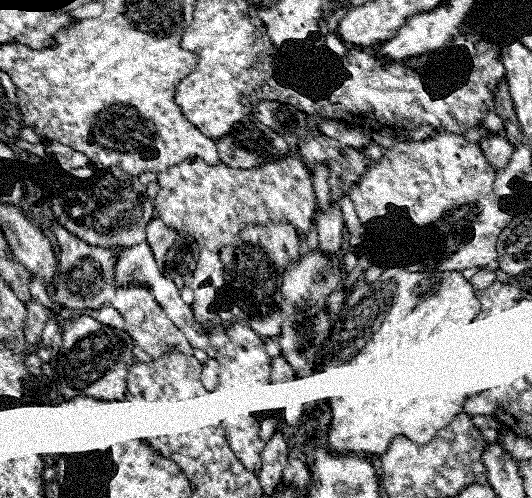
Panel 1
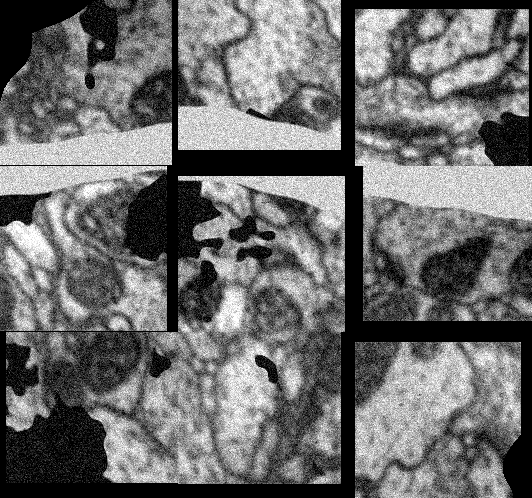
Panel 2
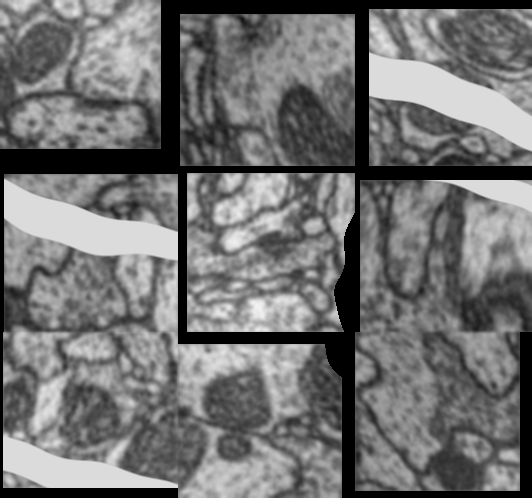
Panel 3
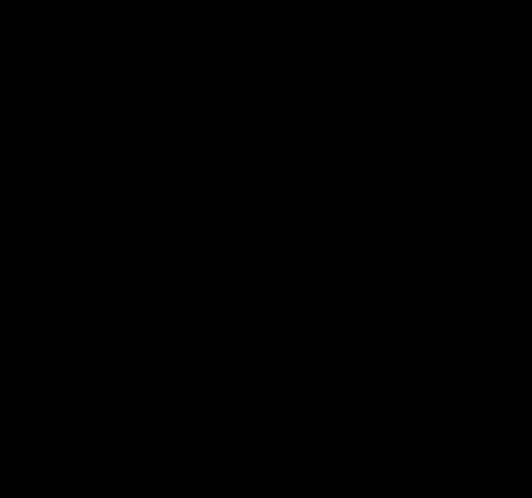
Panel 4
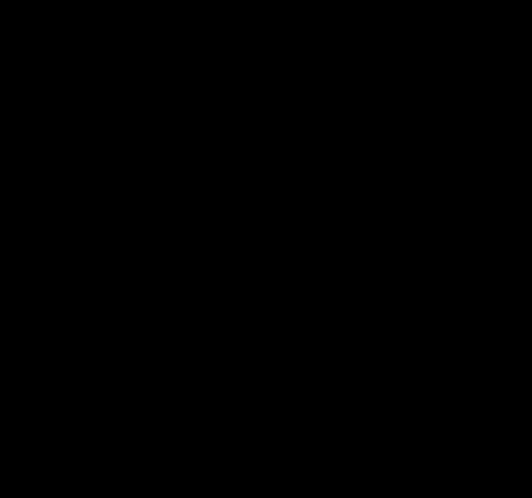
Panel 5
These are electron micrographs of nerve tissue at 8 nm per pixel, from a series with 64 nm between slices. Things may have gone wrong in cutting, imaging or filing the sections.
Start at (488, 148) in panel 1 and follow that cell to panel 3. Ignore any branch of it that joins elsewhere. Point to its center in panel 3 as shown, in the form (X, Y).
(320, 300)

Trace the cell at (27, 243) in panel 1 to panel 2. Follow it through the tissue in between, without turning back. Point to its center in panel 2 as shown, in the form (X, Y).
(23, 233)

